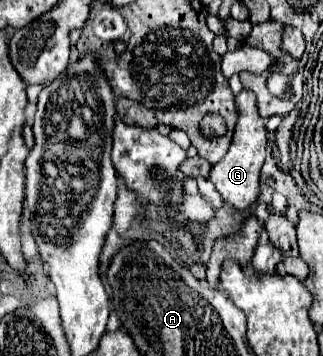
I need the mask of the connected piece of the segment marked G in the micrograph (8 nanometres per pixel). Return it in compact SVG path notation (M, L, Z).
M244 89L238 97L236 97L236 107L240 113L234 137L232 137L232 145L228 149L228 153L212 167L210 171L210 181L214 183L216 191L220 193L222 201L232 205L238 211L244 211L248 207L252 207L260 195L260 167L264 163L266 157L266 127L264 127L264 119L258 115L258 107L256 107L256 95L252 95L252 91Z

